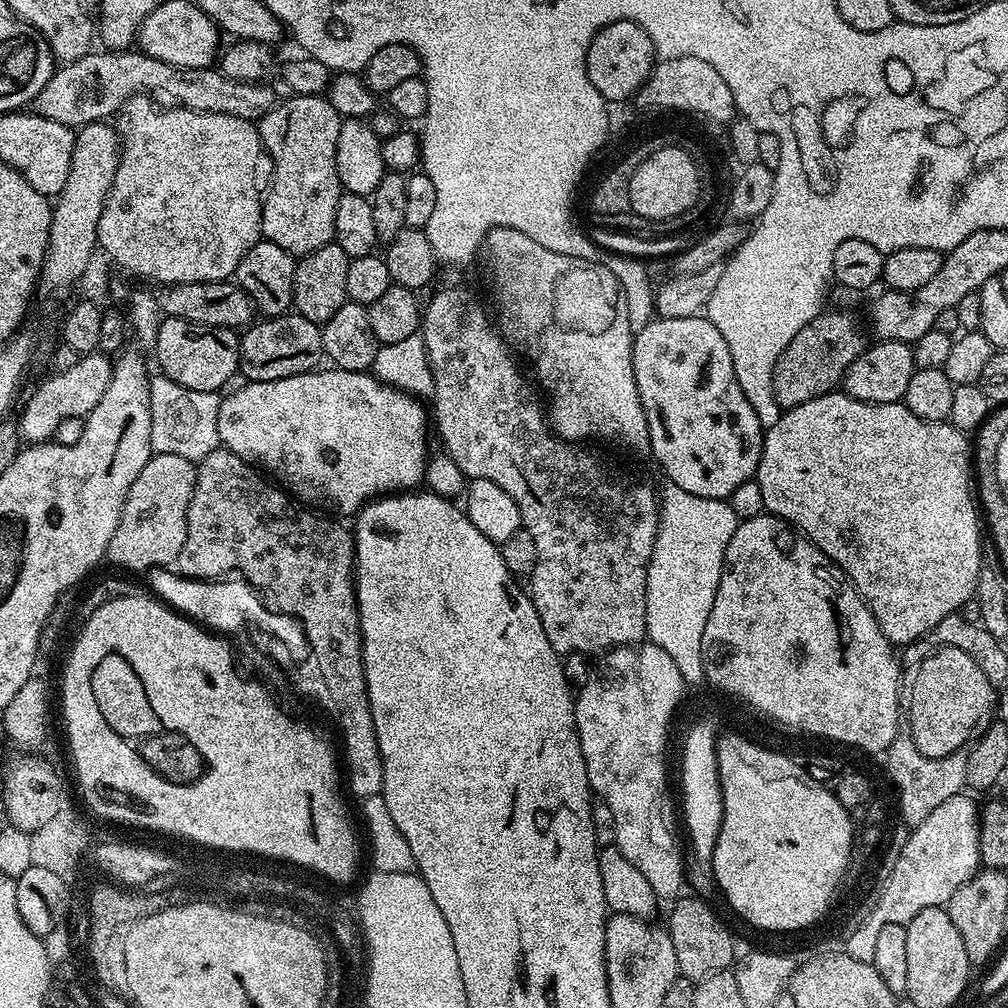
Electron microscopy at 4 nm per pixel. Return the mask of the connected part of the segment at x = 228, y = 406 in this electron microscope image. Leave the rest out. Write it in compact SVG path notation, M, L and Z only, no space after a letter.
M335 366L278 378L274 382L244 382L241 385L237 392L221 399L218 410L221 445L267 474L301 505L336 518L352 518L365 504L382 496L415 489L423 481L430 459L430 416L426 408L424 413L419 399L399 388L383 384L368 372L347 372Z

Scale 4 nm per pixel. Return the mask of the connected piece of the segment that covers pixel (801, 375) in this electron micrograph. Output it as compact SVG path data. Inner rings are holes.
M831 310L821 312L806 326L802 326L802 330L794 334L790 346L786 346L782 354L778 354L778 362L774 366L772 375L772 389L780 409L787 410L802 402L810 402L810 398L818 398L825 396L827 392L837 391L841 387L846 370L854 362L854 358L862 355L865 347L864 332L860 329L859 322L850 313L831 312Z

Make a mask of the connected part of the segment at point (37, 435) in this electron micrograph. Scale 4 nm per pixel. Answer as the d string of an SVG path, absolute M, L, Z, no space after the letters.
M89 354L79 357L74 366L57 371L56 376L44 380L37 386L32 397L24 406L24 413L18 419L21 441L29 445L42 444L55 437L58 426L66 418L86 418L102 402L102 394L112 381L113 361L104 354Z

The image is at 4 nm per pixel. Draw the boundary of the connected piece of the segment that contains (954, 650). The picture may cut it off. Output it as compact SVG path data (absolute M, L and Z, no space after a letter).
M943 645L936 652L932 653L931 656L926 657L918 666L918 670L912 680L912 686L910 688L910 725L908 725L908 731L912 735L912 741L915 744L915 748L918 750L923 757L926 758L942 758L948 757L950 754L961 751L965 744L964 742L969 738L978 722L987 714L988 710L997 705L998 692L995 685L991 684L987 674L984 672L985 667L981 664L975 663L972 658L964 650L960 650L957 647L950 647Z

